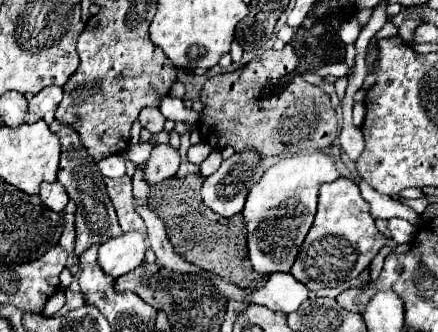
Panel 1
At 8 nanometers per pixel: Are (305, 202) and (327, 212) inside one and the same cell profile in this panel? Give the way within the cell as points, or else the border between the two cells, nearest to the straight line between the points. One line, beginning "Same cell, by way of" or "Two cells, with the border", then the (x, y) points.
Two cells, with the border (290, 272), (300, 247), (312, 228), (317, 213), (320, 187), (326, 183), (336, 182), (336, 179), (341, 177)

